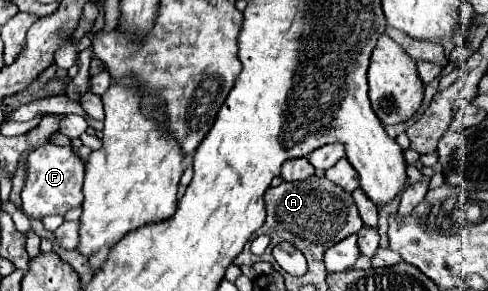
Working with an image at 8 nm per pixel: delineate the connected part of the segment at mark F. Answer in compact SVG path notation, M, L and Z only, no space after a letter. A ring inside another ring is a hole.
M52 142L42 144L28 156L28 172L22 186L22 212L34 220L50 214L66 214L70 208L82 204L84 164L70 146L56 146Z

